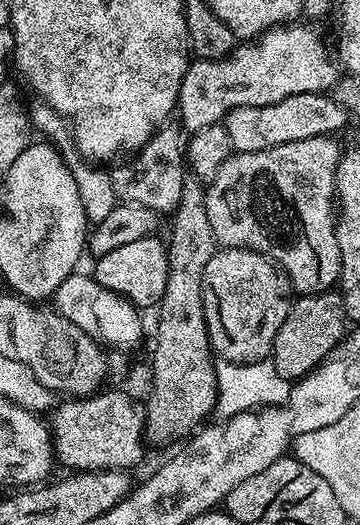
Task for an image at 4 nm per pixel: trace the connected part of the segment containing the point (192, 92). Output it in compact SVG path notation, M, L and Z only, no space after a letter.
M289 22L283 26L268 29L259 36L241 43L232 49L229 56L217 60L193 59L182 78L178 116L184 119L183 127L194 134L200 128L211 124L219 124L230 110L238 106L270 106L274 102L282 102L282 98L290 98L294 94L307 92L327 93L337 83L336 68L328 57L328 48L324 45L324 36L312 24Z

